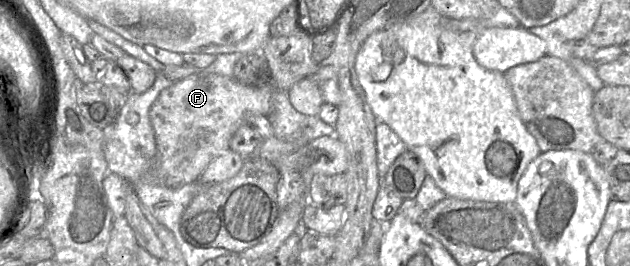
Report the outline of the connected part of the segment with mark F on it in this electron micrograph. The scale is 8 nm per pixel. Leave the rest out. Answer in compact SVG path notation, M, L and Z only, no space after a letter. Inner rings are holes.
M200 72L193 74L187 78L174 81L172 85L166 89L163 89L158 95L157 99L154 101L153 105L150 109L150 121L155 133L156 140L156 154L152 158L152 164L150 170L147 174L144 175L142 182L166 186L170 188L181 187L183 185L187 185L199 180L200 176L206 169L206 167L218 156L225 153L230 149L230 141L233 137L236 130L243 124L248 122L248 115L261 114L267 116L272 107L272 96L275 92L275 87L251 87L246 86L238 81L236 81L233 77L225 77L218 74L210 73L210 74L200 74Z

